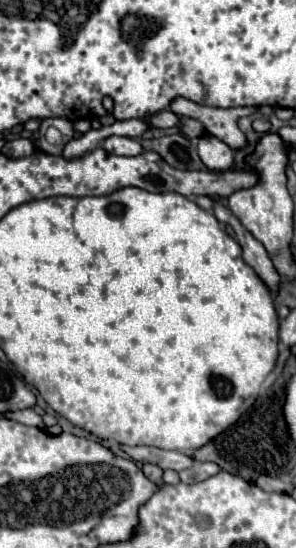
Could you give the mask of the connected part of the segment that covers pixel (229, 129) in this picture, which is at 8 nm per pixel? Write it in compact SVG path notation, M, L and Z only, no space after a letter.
M174 99L170 103L170 109L180 117L192 117L198 119L206 131L224 143L228 143L232 149L238 149L246 143L240 129L236 129L236 121L242 115L252 115L258 111L257 107L236 107L236 109L216 109L192 103L188 99Z

